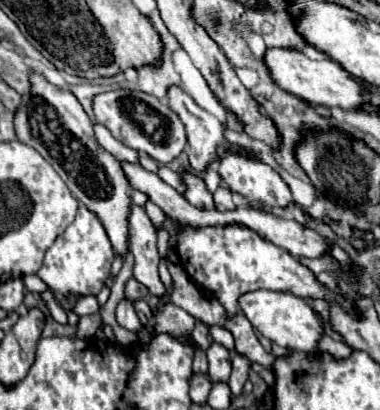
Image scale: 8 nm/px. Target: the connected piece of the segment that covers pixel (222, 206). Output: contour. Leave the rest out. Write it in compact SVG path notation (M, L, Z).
M220 186L216 192L214 192L214 202L216 202L216 210L236 210L234 206L234 200L232 200L232 192L228 192L226 186Z

